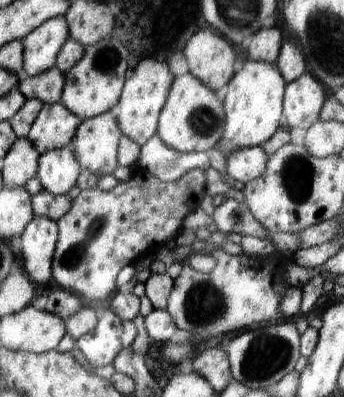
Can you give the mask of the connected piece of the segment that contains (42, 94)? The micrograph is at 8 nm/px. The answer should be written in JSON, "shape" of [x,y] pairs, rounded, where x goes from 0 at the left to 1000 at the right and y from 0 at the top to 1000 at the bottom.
{"shape":[[[163,166],[128,186],[81,191],[55,214],[78,247],[110,247],[137,259],[180,257],[195,212],[195,189]]]}

